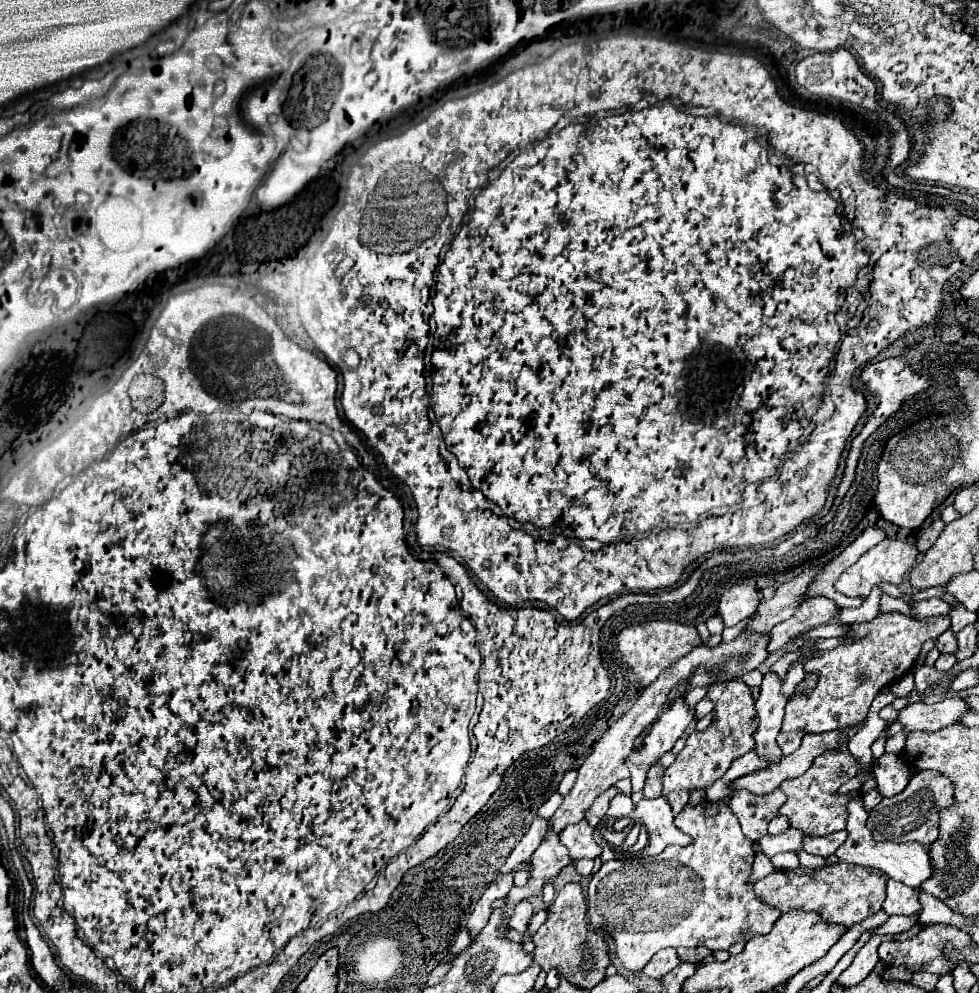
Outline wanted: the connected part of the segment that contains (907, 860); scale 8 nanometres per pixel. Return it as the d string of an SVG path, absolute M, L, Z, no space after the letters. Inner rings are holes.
M854 797L850 799L850 805L846 805L848 813L852 813L848 817L848 839L844 844L836 849L836 857L844 863L854 863L854 865L864 865L864 867L876 867L880 871L884 871L890 879L902 881L908 887L918 889L930 875L932 875L932 865L930 865L930 851L928 845L918 845L916 841L908 841L908 843L888 843L888 841L874 841L870 829L866 827L866 819L868 813L862 805L862 797Z

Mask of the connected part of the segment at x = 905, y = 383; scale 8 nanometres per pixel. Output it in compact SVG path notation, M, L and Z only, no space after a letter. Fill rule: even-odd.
M884 359L884 361L868 363L868 365L862 369L860 379L862 379L862 383L868 387L868 391L876 397L876 411L870 415L870 419L866 421L858 437L854 437L846 463L858 463L860 453L862 453L862 443L876 431L876 427L878 427L890 413L894 413L894 411L902 405L904 399L908 399L908 397L920 393L922 389L926 389L926 387L930 385L928 379L924 379L924 377L918 375L918 373L914 373L902 359Z

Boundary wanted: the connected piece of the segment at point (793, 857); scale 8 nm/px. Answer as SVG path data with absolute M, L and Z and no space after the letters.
M796 852L779 853L771 858L771 862L777 869L796 869L800 866Z

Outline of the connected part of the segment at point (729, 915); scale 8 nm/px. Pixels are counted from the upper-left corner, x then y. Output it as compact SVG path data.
M686 805L674 821L682 833L692 837L692 843L686 847L666 847L662 851L662 861L678 861L678 865L694 869L694 873L698 873L698 881L702 881L702 897L698 897L694 913L690 913L686 921L670 925L670 929L654 929L654 933L614 933L614 937L610 937L616 947L616 957L630 971L644 969L652 955L664 947L704 945L712 951L728 949L742 937L742 933L748 933L748 937L768 933L780 917L778 909L764 905L748 883L754 861L752 841L742 835L740 823L728 805L722 805L714 817L706 817L702 813L702 805Z

